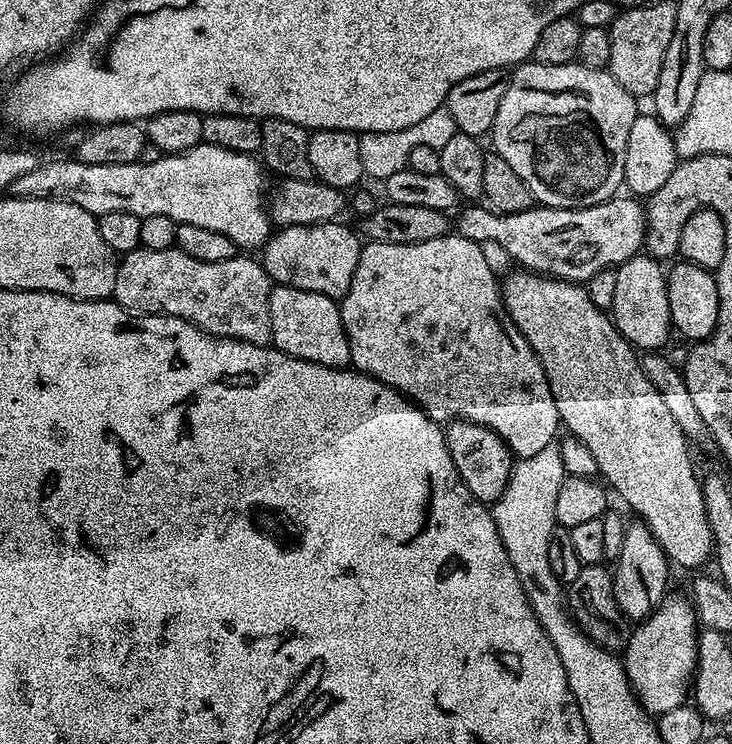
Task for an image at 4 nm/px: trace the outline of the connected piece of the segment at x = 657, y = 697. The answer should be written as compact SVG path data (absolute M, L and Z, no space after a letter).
M665 598L647 620L631 629L622 659L632 693L650 714L674 710L689 699L690 685L696 673L696 610L687 599Z

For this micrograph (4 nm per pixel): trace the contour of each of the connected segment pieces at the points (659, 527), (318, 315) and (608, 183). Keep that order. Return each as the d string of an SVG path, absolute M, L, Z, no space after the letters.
M527 270L516 271L518 272L512 272L506 278L503 277L504 305L510 318L518 326L518 330L522 330L526 342L530 342L538 362L542 362L542 370L550 382L550 394L554 394L554 406L558 406L561 425L565 429L568 428L567 431L571 435L579 438L586 446L586 450L590 450L590 454L594 454L594 462L598 462L598 473L606 481L607 487L615 495L617 492L640 515L637 517L648 527L650 534L654 534L654 538L662 546L662 550L673 565L681 564L684 568L696 568L699 564L706 563L707 560L709 563L714 552L712 531L710 530L710 522L706 518L702 480L699 475L696 477L696 468L692 465L691 454L688 453L690 441L682 434L682 430L678 430L678 422L674 422L674 417L670 415L670 409L666 407L666 402L662 402L662 394L658 394L658 390L654 390L654 386L650 386L650 378L646 378L646 374L642 370L637 349L633 348L626 337L617 330L611 315L605 309L594 306L594 302L590 302L590 294L583 283L553 279L549 275L539 275Z
M277 284L270 294L270 326L272 344L279 352L331 368L348 368L352 363L340 305L333 297Z
M525 62L511 73L506 95L494 117L490 141L496 147L493 148L495 155L506 158L514 174L530 186L532 199L537 205L577 209L598 206L621 191L626 138L630 138L630 126L634 126L638 115L636 104L637 97L618 86L611 72L605 69L587 68L579 62L562 66Z

